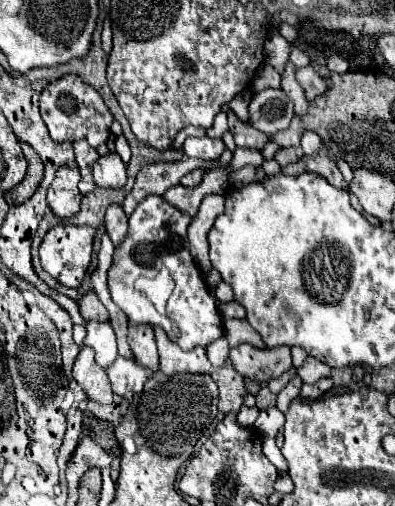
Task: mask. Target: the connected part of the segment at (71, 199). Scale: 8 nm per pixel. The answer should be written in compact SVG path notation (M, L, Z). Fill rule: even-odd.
M64 165L56 171L56 177L48 189L48 207L54 211L56 217L68 219L78 213L82 201L78 183L80 183L78 167Z

